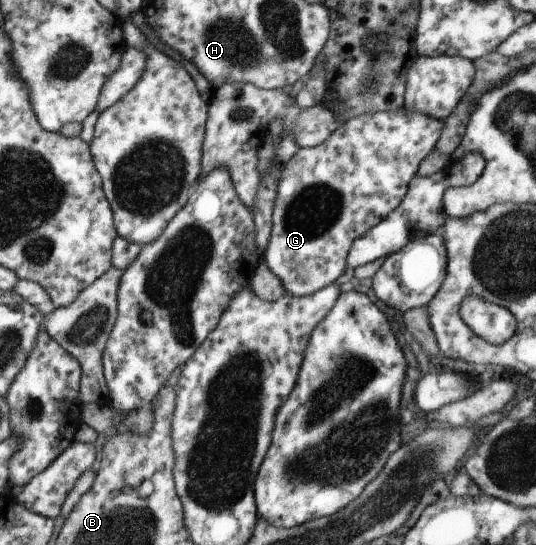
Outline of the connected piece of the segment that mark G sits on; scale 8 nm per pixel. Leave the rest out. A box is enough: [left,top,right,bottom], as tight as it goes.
[262,106,444,297]

